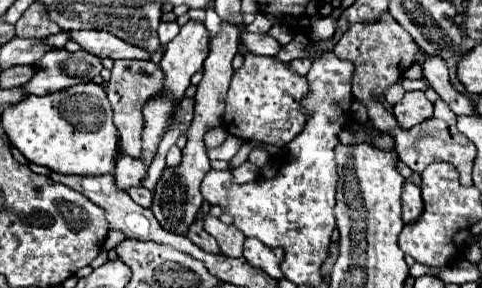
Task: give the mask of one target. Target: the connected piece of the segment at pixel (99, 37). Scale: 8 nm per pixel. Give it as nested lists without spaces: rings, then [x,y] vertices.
[[[74,31],[74,33],[70,33],[70,39],[100,59],[104,59],[104,57],[110,57],[110,59],[148,59],[154,63],[158,63],[162,59],[162,49],[158,53],[150,55],[144,49],[128,45],[122,39],[118,39],[116,35],[106,33],[106,31]]]

